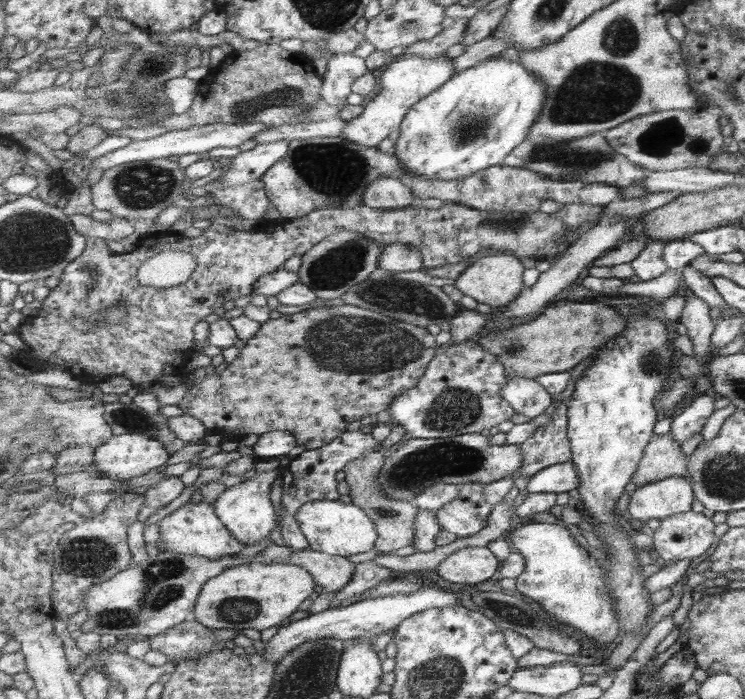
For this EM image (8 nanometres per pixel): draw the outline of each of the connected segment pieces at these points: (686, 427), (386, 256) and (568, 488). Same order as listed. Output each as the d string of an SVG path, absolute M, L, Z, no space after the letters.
M704 393L697 396L684 411L678 412L673 418L670 430L677 443L683 444L686 440L693 439L696 434L700 434L709 418L715 414L716 398L717 395L714 393Z
M395 244L386 245L381 252L380 268L394 272L413 272L425 267L420 250L416 246L410 244Z
M572 462L557 464L556 466L543 469L530 478L525 490L527 494L543 494L545 492L576 493L580 486L579 474Z

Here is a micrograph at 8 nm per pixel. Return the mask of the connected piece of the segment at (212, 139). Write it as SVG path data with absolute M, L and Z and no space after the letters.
M219 122L217 124L192 126L187 130L173 130L147 140L131 140L128 145L96 158L93 162L93 168L103 170L104 174L106 170L129 162L152 162L157 159L171 158L171 156L183 156L183 154L203 154L213 150L213 148L237 148L245 140L253 139L255 135L271 127L273 126L266 126L266 124L261 124L260 122L250 122L249 124L225 124L224 122Z

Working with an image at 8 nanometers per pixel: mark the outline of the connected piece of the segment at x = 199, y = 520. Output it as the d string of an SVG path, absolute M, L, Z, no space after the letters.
M199 497L179 507L163 517L159 522L162 540L166 549L187 556L203 556L211 560L223 559L225 556L238 554L247 547L221 522L217 516L214 503L201 500Z

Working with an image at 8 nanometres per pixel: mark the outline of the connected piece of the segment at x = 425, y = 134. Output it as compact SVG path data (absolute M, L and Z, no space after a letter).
M494 57L479 66L455 74L440 90L420 100L402 122L395 151L402 166L410 174L430 180L455 180L503 165L505 159L528 138L530 128L543 110L546 84L529 73L521 62Z

